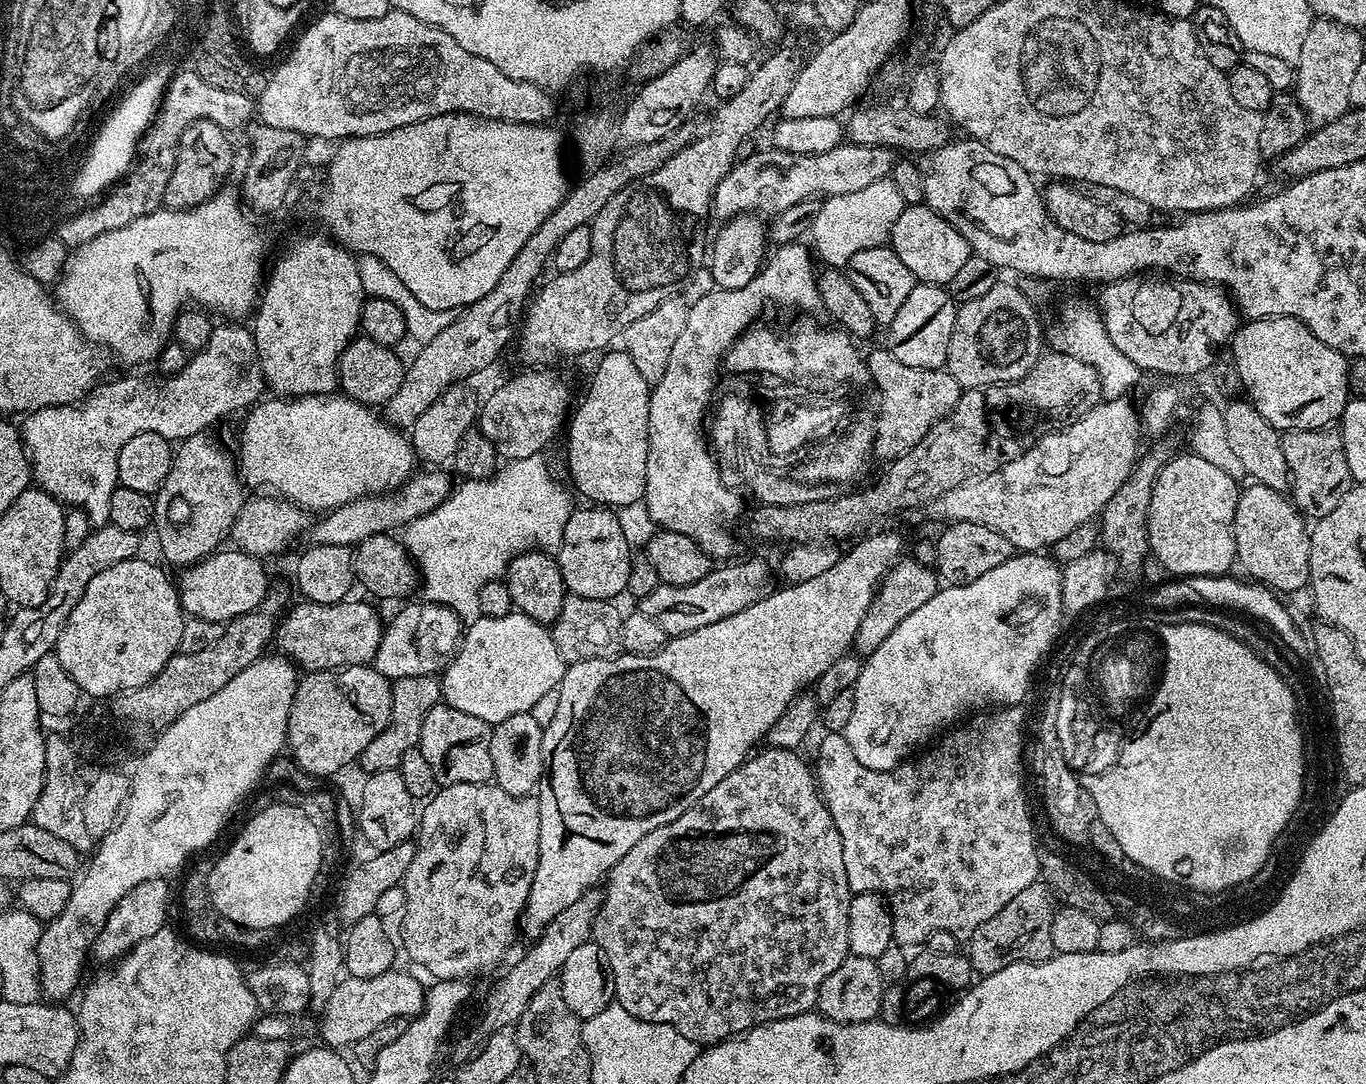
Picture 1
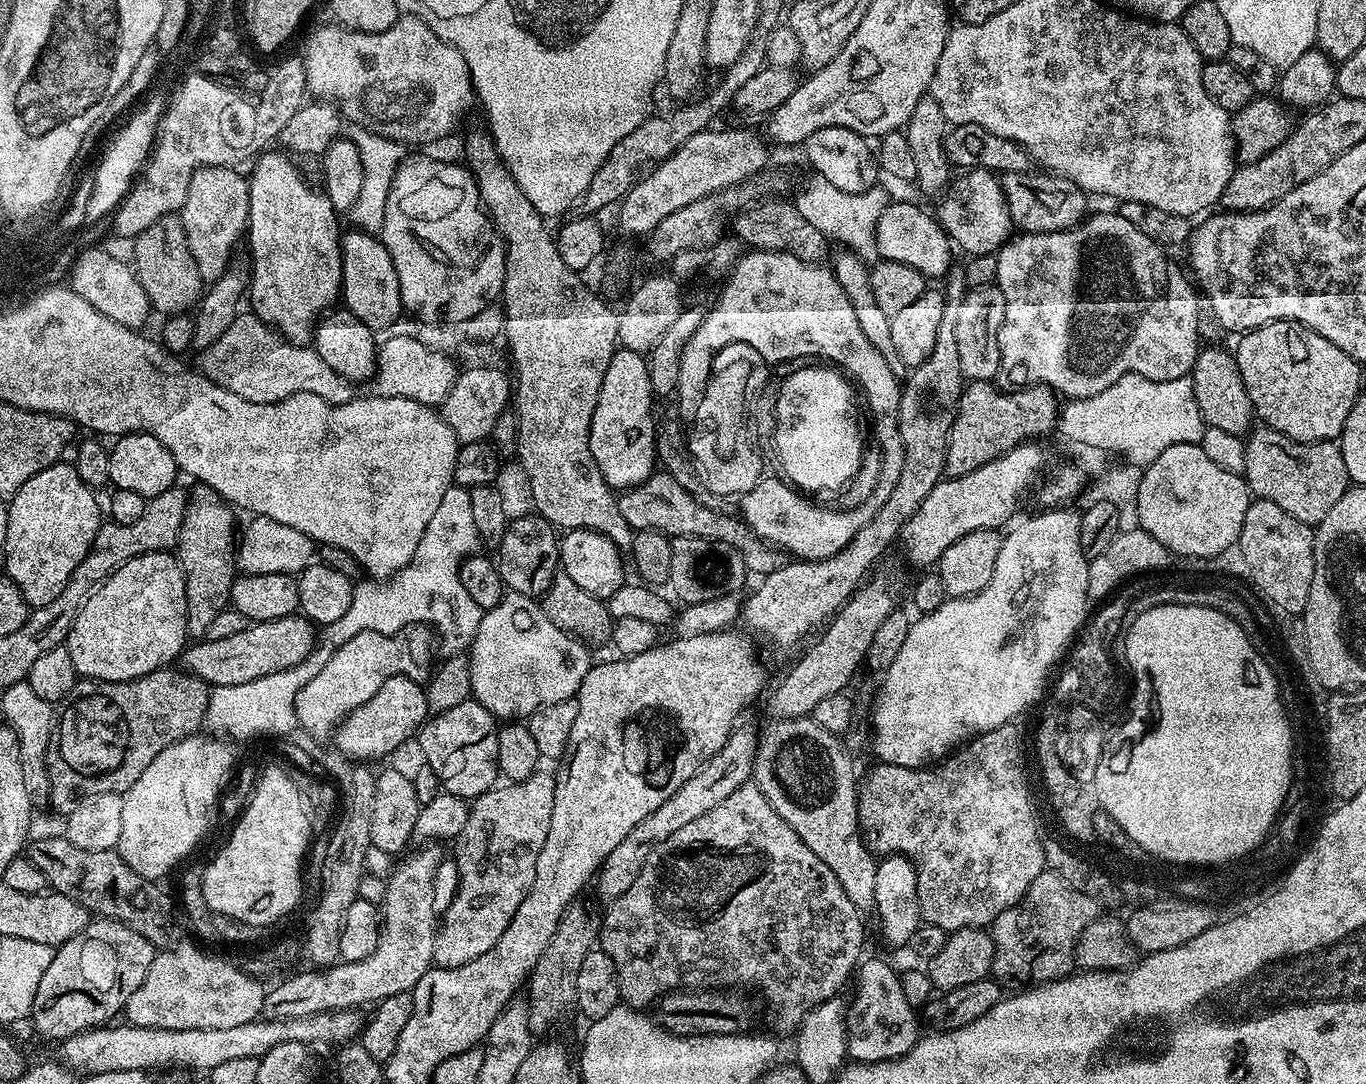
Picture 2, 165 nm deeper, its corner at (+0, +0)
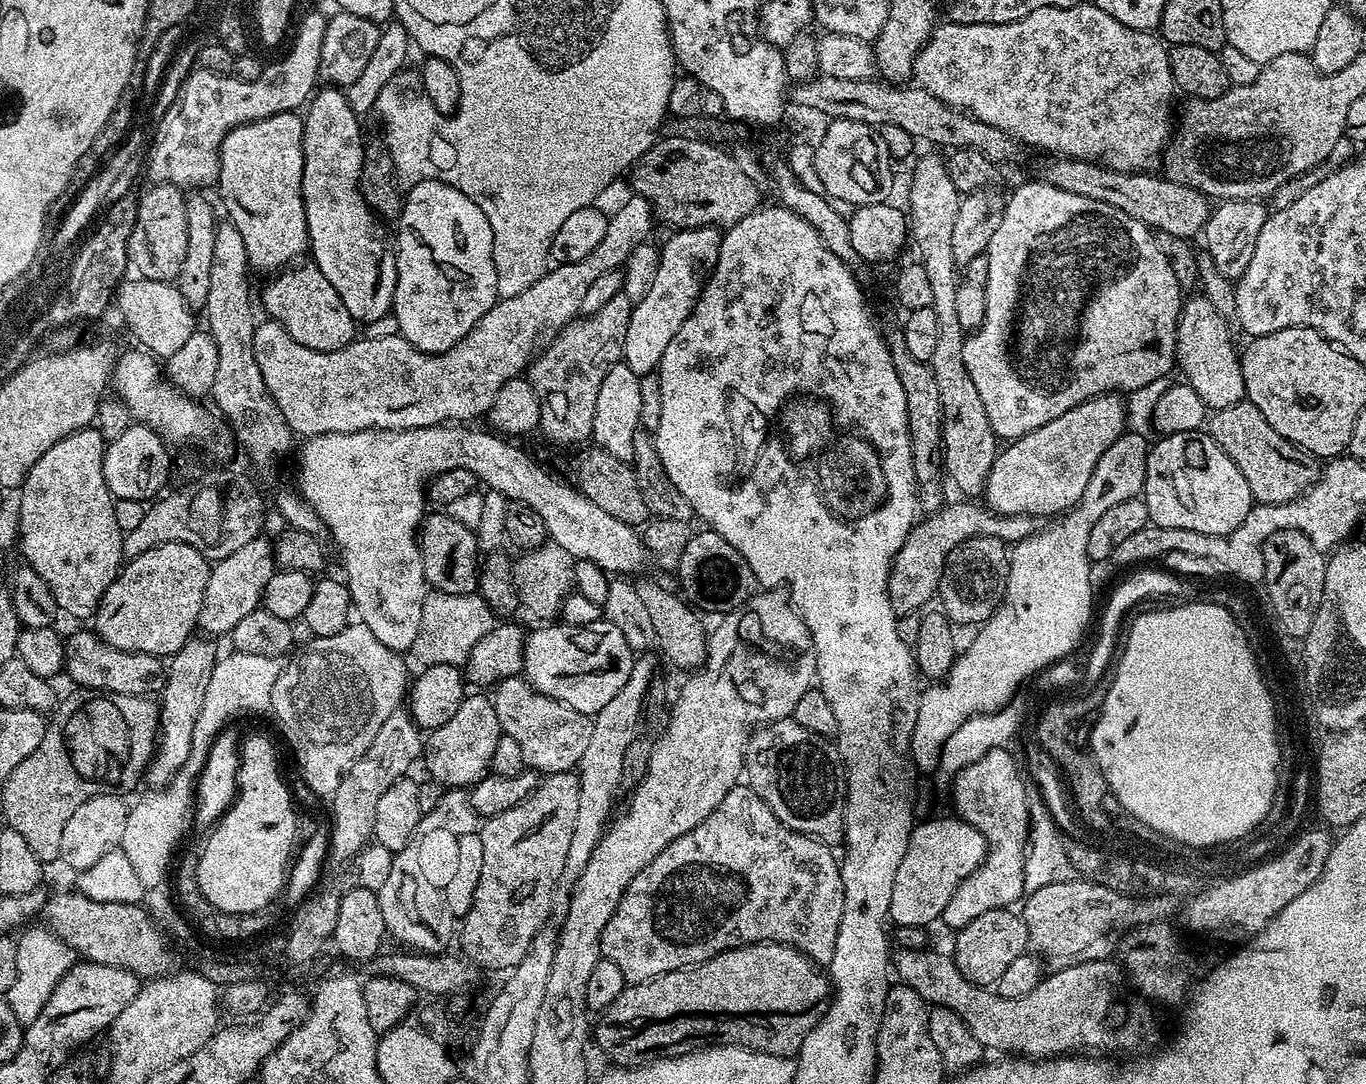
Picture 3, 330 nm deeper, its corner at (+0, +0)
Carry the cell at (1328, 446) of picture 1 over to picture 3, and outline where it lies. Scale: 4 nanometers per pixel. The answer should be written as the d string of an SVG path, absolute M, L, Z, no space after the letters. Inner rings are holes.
M1247 398L1239 400L1234 406L1215 409L1206 424L1207 435L1211 436L1224 453L1242 470L1246 486L1257 504L1288 504L1303 496L1320 478L1322 464L1317 457L1296 444L1291 444Z

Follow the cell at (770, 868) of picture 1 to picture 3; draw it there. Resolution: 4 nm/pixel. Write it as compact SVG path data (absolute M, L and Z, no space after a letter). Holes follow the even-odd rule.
M737 786L718 802L718 806L706 817L694 830L674 838L662 854L650 862L626 886L622 894L622 902L610 914L610 922L606 922L606 930L602 930L602 942L600 943L600 955L605 960L614 962L618 970L622 970L625 981L630 984L637 984L643 980L654 978L658 974L666 974L670 970L687 968L690 964L701 964L715 956L723 957L731 953L738 946L743 944L791 944L797 948L803 956L808 957L817 966L827 966L834 958L834 942L838 942L838 922L842 922L842 902L844 901L844 891L842 890L842 878L840 877L840 860L829 845L820 840L815 840L812 836L807 836L801 832L795 832L792 828L787 828L780 819L766 806L762 797L750 786Z

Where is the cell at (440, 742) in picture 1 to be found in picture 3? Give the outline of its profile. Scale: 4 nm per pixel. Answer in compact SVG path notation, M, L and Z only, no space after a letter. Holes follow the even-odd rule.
M465 695L462 706L445 724L431 729L423 741L423 760L427 775L444 785L445 789L463 788L476 784L489 775L494 758L494 746L502 735L498 714L487 695Z

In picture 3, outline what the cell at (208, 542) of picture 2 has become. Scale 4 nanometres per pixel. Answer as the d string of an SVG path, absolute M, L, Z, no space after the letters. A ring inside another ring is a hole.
M193 638L186 641L182 650L175 652L166 664L163 691L158 696L160 709L160 735L156 741L156 755L148 764L147 783L153 788L162 788L182 766L190 754L194 722L198 722L198 713L202 711L202 702L206 698L206 685L218 659L218 651L211 639Z

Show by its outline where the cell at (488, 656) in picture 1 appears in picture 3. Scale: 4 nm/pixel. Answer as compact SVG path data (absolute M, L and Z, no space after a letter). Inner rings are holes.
M602 618L598 622L589 622L587 626L548 622L540 626L537 632L527 633L522 676L535 692L546 694L592 718L598 710L602 710L602 706L607 706L616 697L622 686L626 686L626 678L630 678L633 663L634 653L626 642L626 634L622 634L622 630L618 630L618 626L614 626L608 620Z

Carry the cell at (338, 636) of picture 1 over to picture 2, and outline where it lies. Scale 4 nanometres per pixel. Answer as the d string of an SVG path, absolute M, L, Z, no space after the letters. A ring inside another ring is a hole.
M300 614L280 619L251 623L246 630L232 637L203 639L191 643L178 658L183 671L206 681L211 687L240 686L255 678L278 673L290 666L301 664L315 647L316 628Z

